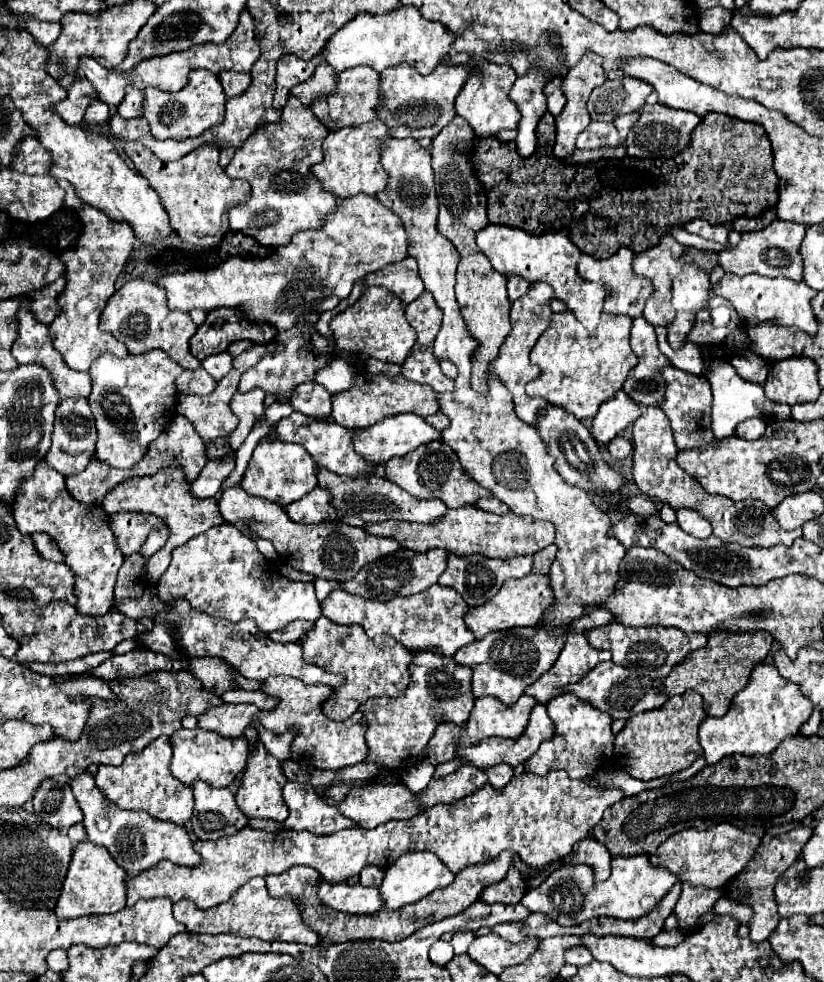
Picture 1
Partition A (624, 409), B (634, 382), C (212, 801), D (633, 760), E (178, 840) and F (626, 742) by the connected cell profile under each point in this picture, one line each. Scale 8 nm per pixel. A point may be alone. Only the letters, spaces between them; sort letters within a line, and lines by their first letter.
A
B
C
D F
E

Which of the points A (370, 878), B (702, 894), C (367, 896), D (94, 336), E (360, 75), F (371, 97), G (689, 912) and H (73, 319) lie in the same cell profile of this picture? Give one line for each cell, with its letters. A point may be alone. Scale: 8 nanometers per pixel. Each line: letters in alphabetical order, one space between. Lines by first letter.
A
B G
C
D H
E F

